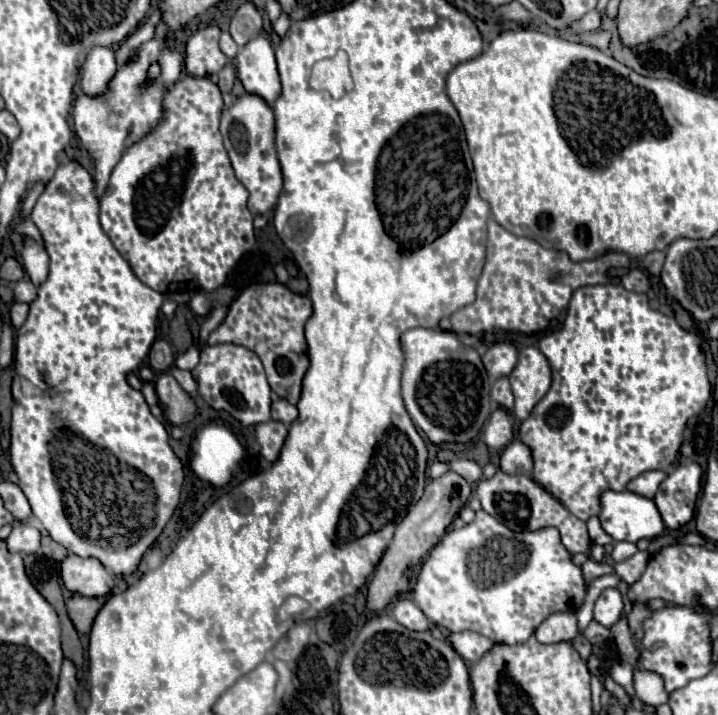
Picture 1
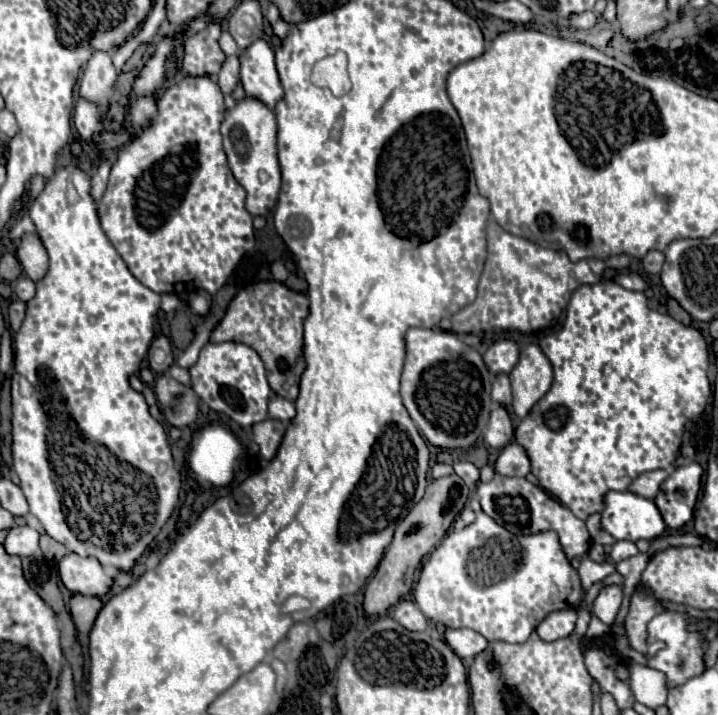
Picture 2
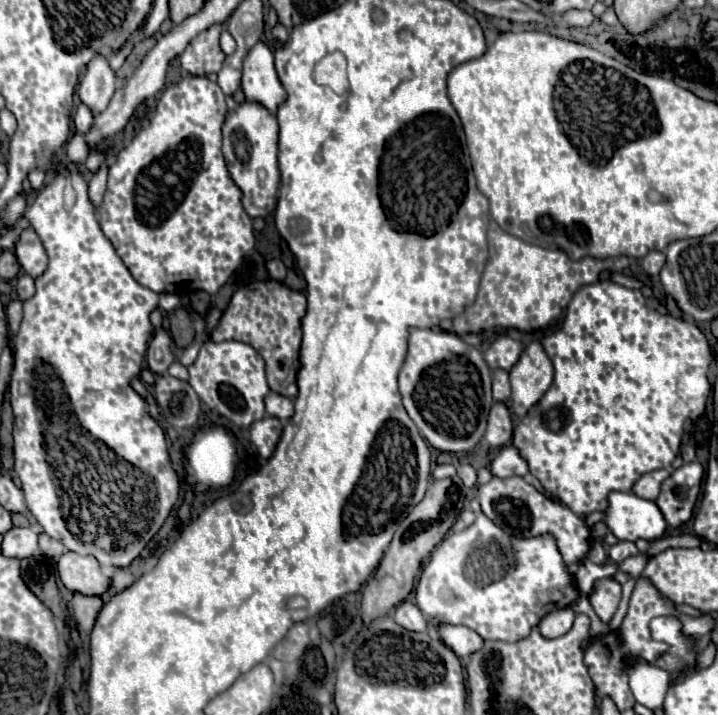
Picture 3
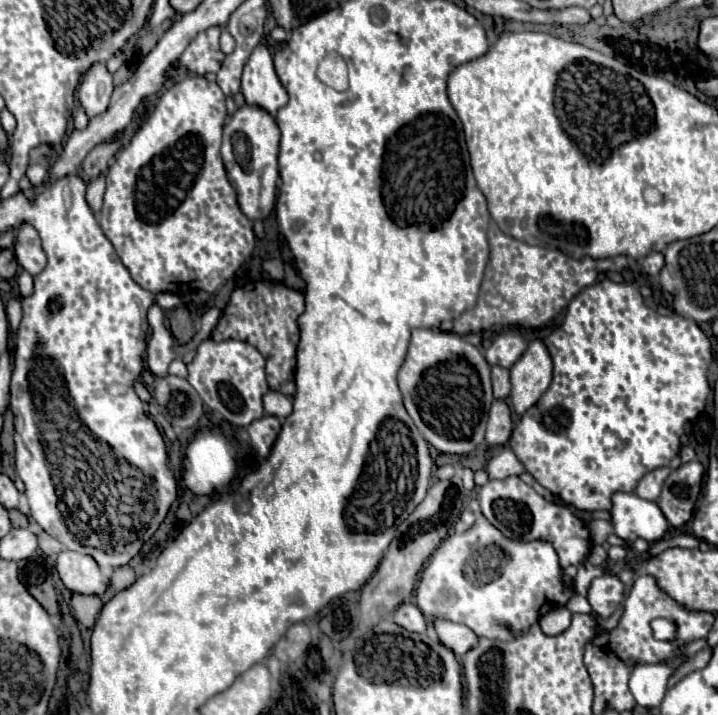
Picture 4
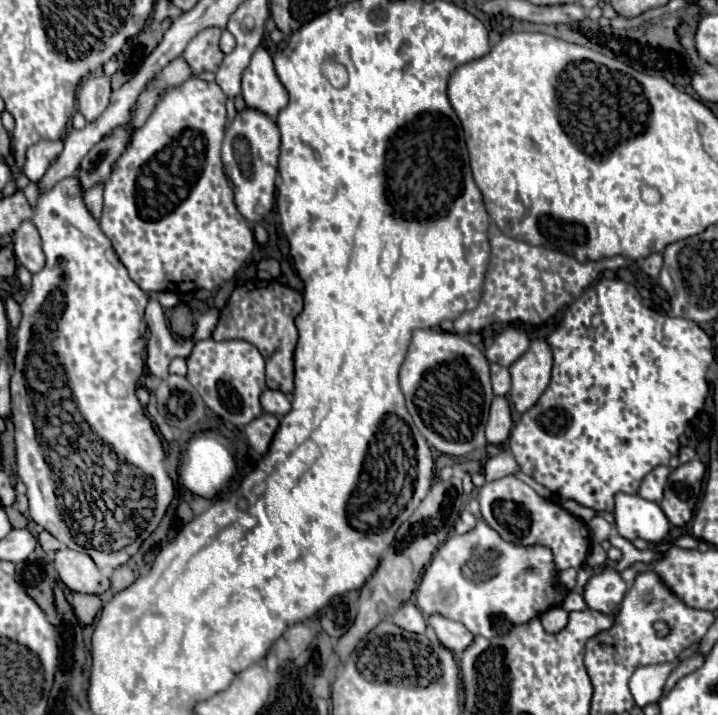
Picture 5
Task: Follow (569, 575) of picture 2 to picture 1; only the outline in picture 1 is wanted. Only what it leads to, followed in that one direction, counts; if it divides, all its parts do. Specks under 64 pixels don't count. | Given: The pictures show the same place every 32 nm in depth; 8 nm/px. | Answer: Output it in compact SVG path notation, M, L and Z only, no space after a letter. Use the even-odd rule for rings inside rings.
M484 510L476 512L476 518L474 522L466 524L464 528L460 530L450 530L444 534L444 538L440 540L440 544L436 544L436 548L432 548L432 552L426 556L426 560L422 562L422 568L420 568L420 574L418 574L418 580L416 580L416 586L412 590L412 598L414 602L418 604L418 608L426 614L426 618L438 626L444 626L448 632L462 632L462 630L474 630L494 642L504 642L504 644L520 644L520 642L526 642L534 630L554 612L566 612L566 610L578 610L584 602L584 596L586 596L586 584L584 584L584 578L582 578L582 570L578 566L574 566L572 562L572 556L568 554L568 550L560 544L560 534L556 532L556 528L542 528L542 530L536 530L536 532L512 532L508 528L504 528L496 518L488 516Z

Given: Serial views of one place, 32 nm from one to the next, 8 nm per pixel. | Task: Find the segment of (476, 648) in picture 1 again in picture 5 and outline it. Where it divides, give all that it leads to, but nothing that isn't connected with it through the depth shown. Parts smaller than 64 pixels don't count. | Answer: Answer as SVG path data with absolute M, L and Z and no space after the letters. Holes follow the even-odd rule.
M432 614L426 618L426 622L434 628L438 640L448 648L452 650L454 654L460 654L464 652L464 648L472 642L472 634L464 628L464 624L460 622L454 622L446 616L440 616L440 614Z

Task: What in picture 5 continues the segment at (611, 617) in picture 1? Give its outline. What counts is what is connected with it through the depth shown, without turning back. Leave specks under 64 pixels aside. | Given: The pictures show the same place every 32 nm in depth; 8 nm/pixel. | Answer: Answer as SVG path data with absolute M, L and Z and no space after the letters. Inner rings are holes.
M604 566L602 570L594 572L590 580L584 584L582 596L588 608L612 614L618 608L624 592L626 592L626 582L622 580L620 572L612 566Z

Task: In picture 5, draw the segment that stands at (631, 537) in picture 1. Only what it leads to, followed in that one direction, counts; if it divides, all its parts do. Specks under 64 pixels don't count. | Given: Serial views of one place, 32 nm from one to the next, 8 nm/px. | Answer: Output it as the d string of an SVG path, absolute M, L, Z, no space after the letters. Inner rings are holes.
M616 494L614 518L618 534L628 540L642 538L660 544L670 530L670 522L662 508L638 494Z

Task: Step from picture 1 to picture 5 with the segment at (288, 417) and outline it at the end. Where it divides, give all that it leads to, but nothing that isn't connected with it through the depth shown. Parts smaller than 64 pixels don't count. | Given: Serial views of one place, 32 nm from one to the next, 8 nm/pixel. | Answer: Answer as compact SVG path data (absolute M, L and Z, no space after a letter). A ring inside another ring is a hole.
M264 390L260 394L260 404L262 404L262 410L268 412L268 414L276 414L276 416L284 416L290 412L290 400L286 394L278 392L278 390Z

